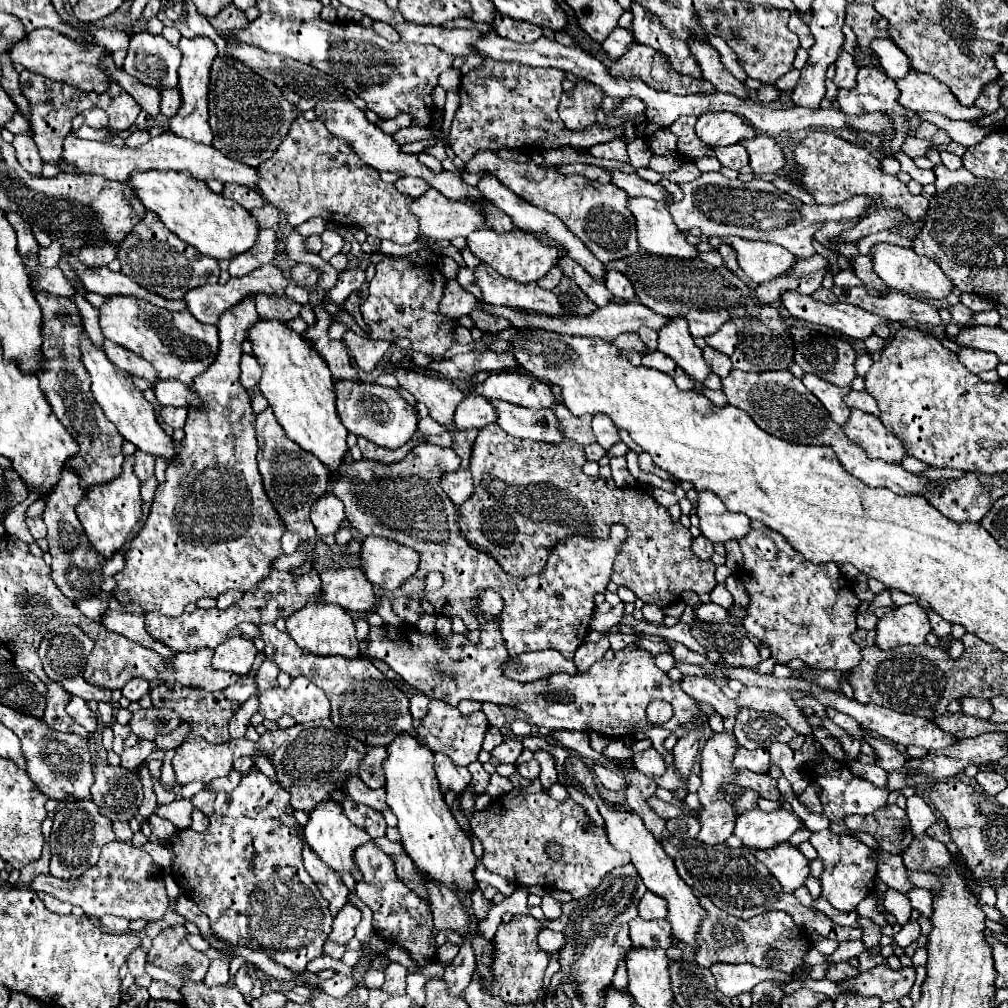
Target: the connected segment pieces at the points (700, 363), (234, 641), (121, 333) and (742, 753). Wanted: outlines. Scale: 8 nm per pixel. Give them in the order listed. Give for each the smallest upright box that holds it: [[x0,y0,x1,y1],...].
[[658,318,712,394],[212,636,258,676],[98,296,218,386],[734,748,764,774]]

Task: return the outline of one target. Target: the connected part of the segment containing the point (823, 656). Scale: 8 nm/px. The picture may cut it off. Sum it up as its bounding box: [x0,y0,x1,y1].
[738,530,860,672]

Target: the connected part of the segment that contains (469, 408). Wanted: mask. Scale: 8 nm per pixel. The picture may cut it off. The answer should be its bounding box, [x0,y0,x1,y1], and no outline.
[454,394,496,430]

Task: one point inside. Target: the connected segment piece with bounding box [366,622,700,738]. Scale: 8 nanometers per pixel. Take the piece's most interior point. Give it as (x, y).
(611, 698)

